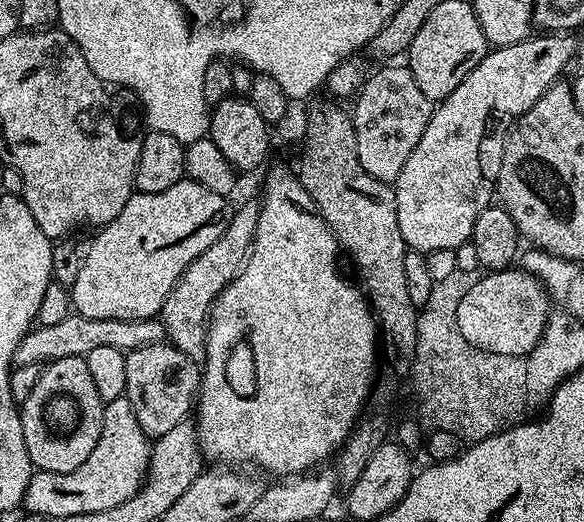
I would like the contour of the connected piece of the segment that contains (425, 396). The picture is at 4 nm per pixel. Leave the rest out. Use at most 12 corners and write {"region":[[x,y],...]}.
{"region":[[435,282],[411,363],[423,428],[475,443],[521,422],[521,355],[478,350]]}

